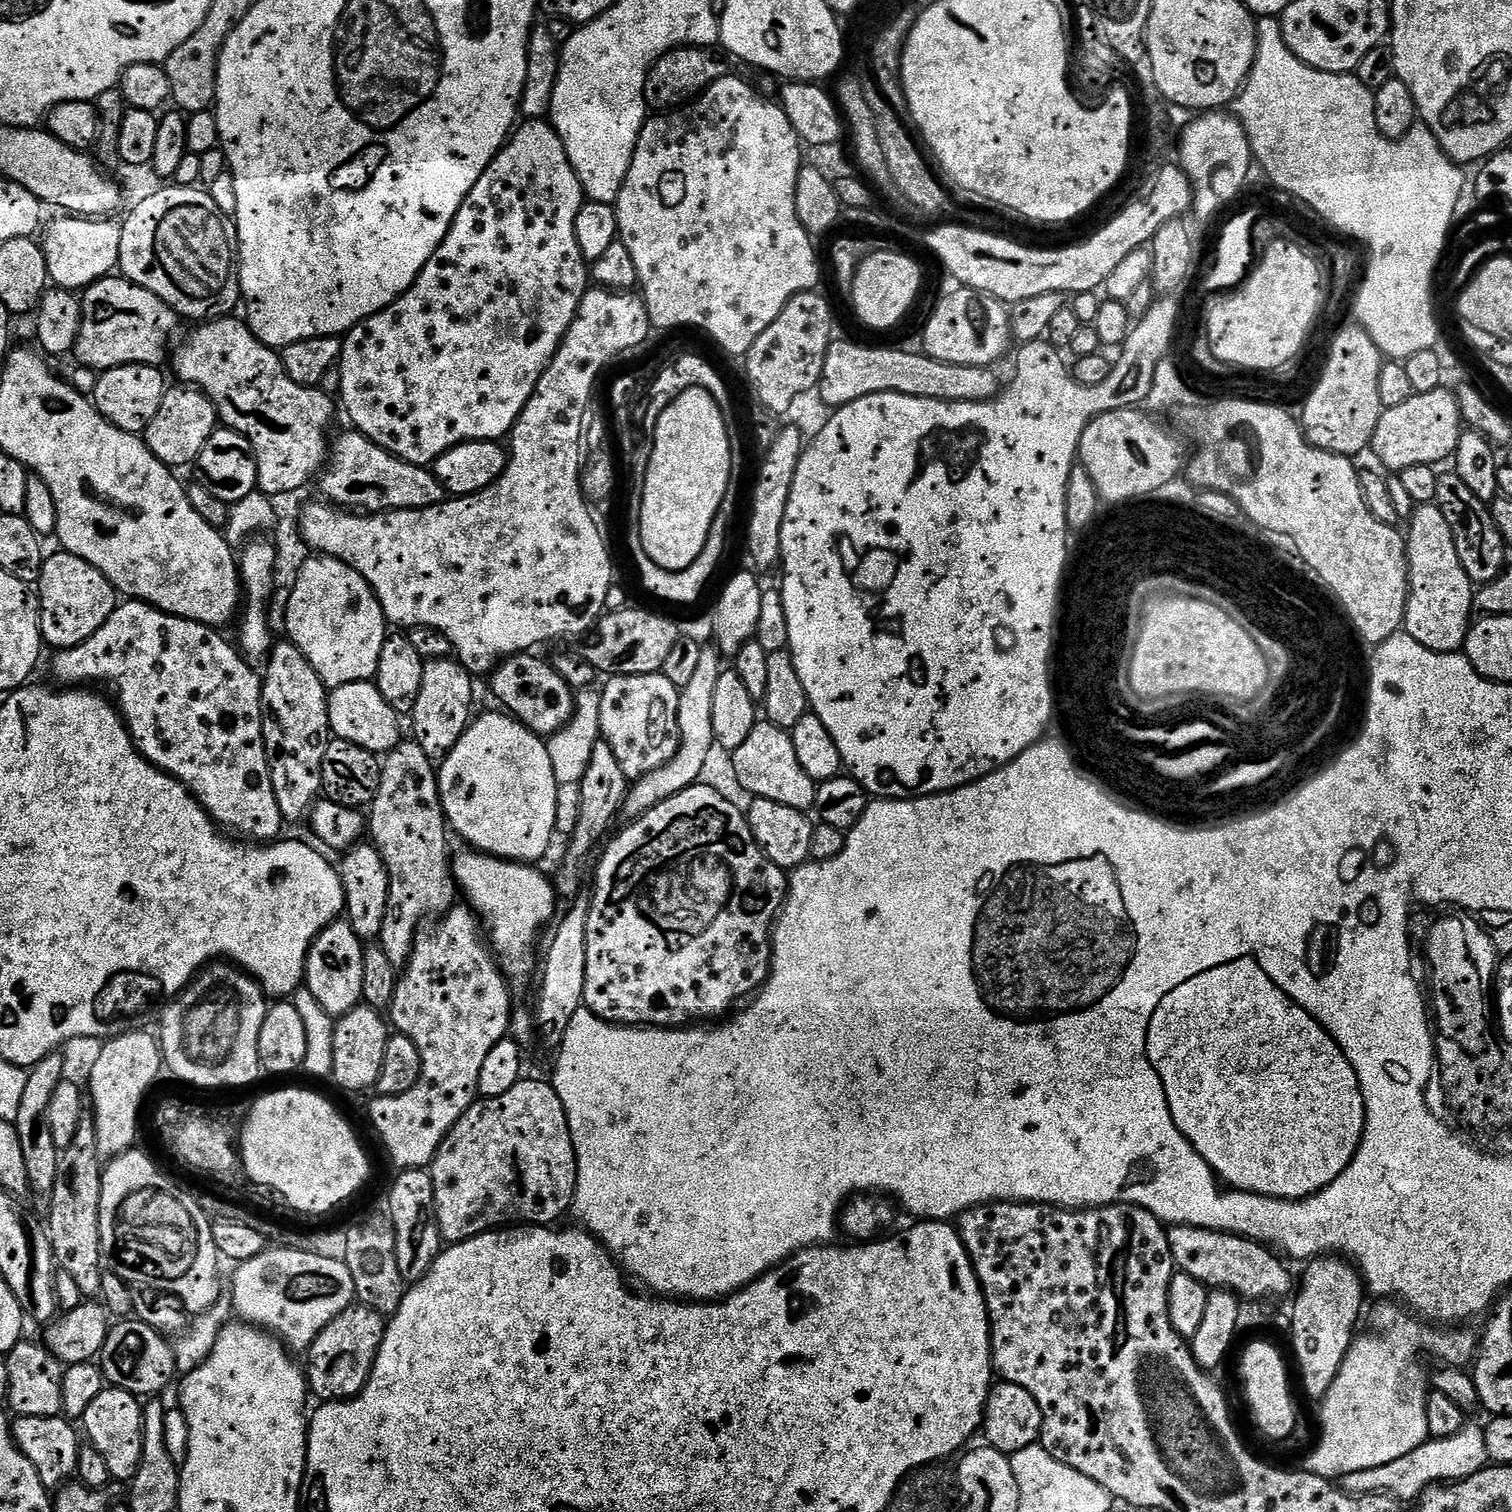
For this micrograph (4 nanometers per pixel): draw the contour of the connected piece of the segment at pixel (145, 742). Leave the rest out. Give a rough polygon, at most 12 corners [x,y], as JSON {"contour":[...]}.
{"contour":[[129,599],[53,655],[109,680],[136,749],[217,825],[286,822],[262,676],[197,620]]}

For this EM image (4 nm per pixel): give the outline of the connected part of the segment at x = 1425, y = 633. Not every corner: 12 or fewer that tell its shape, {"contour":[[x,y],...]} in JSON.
{"contour":[[1435,502],[1406,524],[1403,631],[1460,652],[1474,585]]}

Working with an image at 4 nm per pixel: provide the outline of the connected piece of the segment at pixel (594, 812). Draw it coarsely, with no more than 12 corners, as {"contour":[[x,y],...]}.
{"contour":[[601,738],[579,782],[582,810],[554,875],[581,895],[588,855],[621,815],[630,782]]}

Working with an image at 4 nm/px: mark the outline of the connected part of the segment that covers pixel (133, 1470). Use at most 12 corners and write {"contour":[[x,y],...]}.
{"contour":[[111,1386],[86,1406],[82,1432],[113,1481],[132,1481],[144,1409]]}

